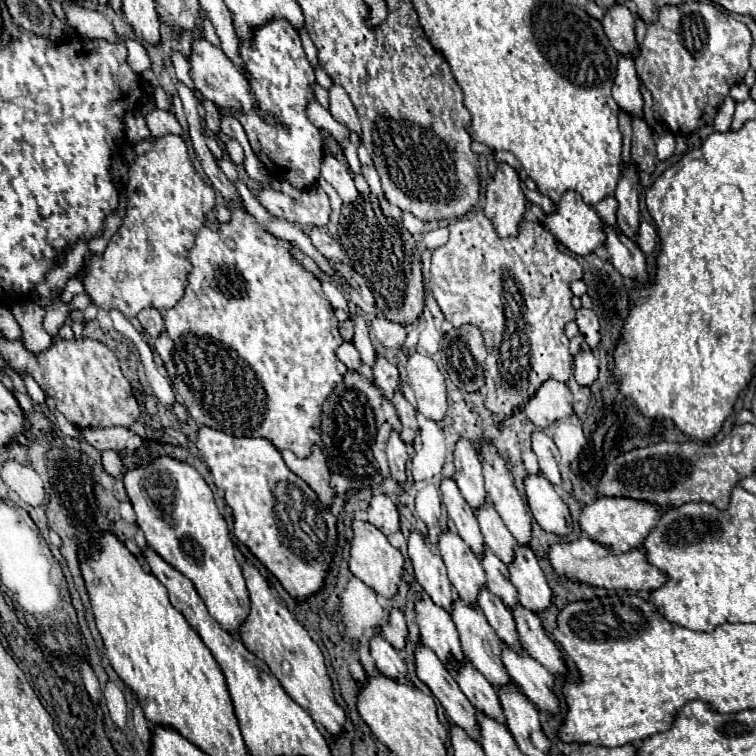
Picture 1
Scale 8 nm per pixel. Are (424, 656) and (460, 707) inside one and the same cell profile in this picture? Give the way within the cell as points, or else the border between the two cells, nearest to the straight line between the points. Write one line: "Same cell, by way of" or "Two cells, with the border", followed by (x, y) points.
Same cell, by way of (442, 697)

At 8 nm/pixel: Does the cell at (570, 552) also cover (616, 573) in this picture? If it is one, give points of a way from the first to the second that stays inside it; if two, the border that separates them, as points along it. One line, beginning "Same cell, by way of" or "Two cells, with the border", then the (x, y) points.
Same cell, by way of (589, 567)

